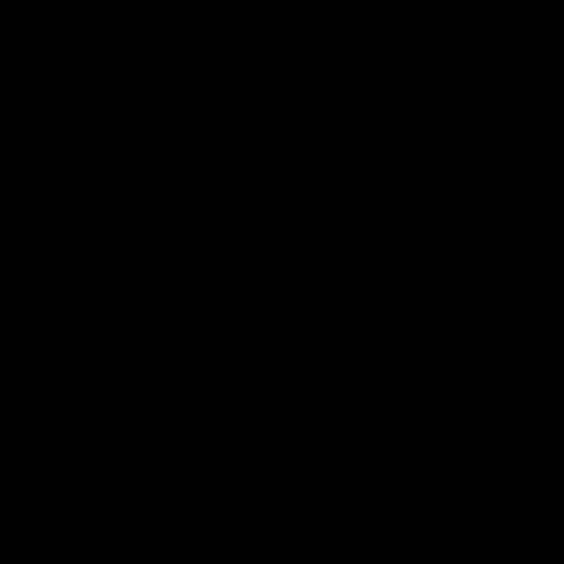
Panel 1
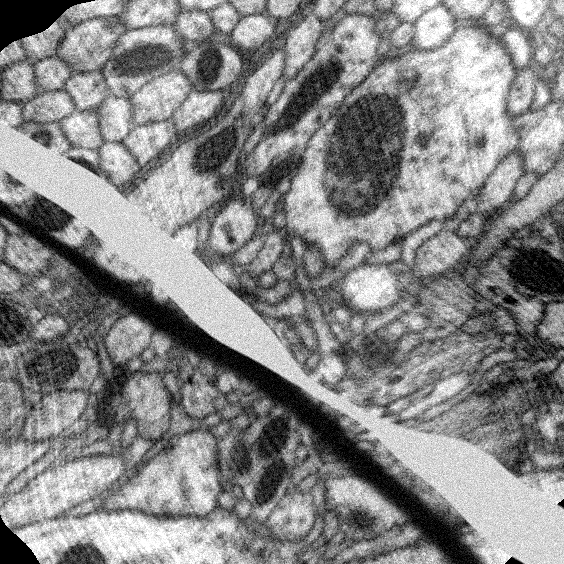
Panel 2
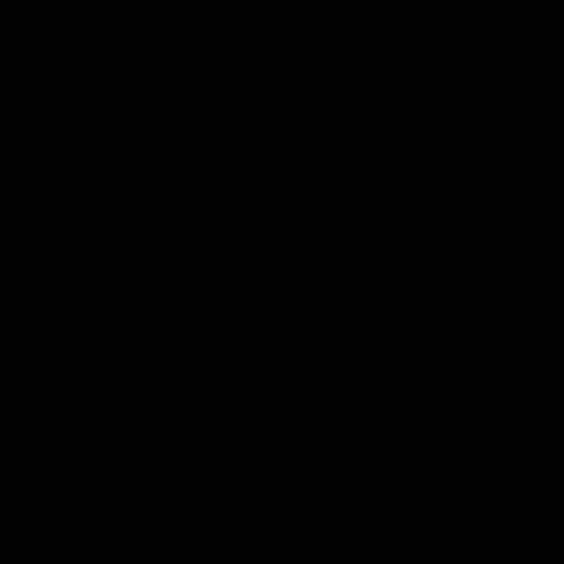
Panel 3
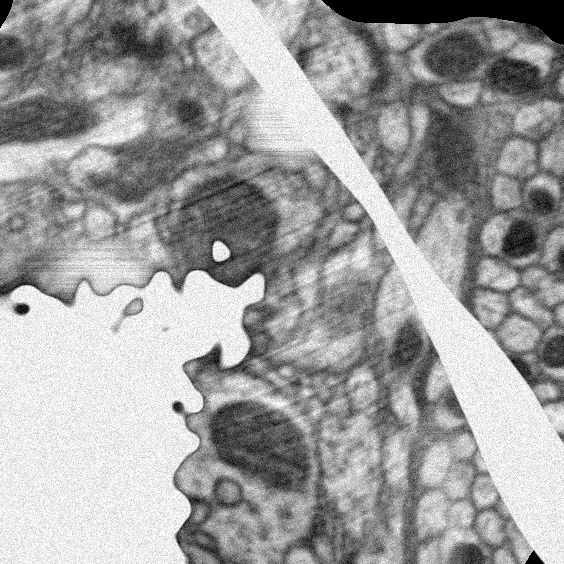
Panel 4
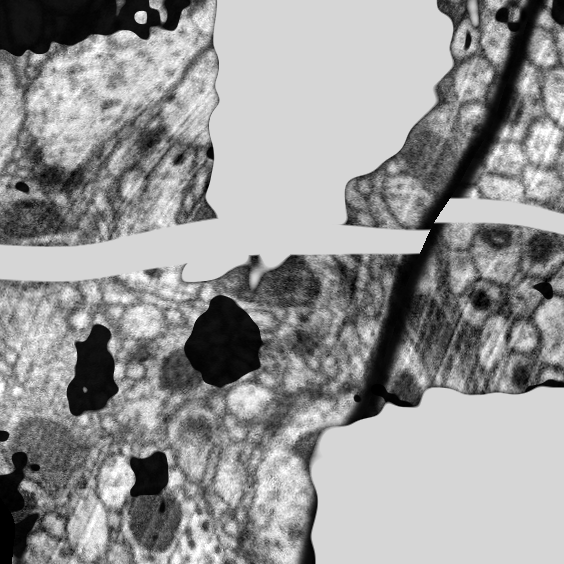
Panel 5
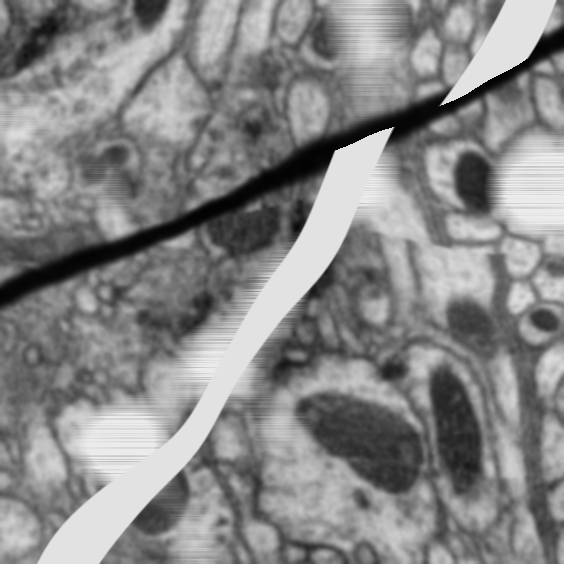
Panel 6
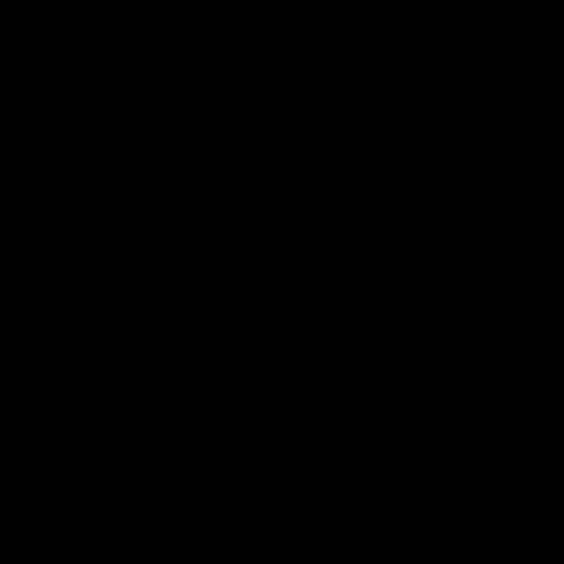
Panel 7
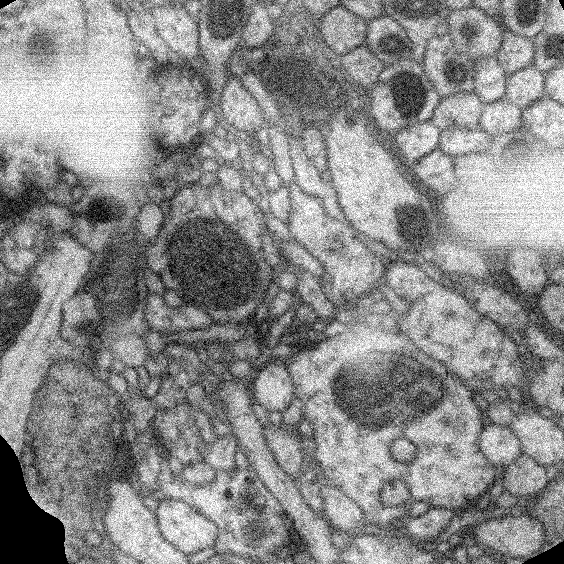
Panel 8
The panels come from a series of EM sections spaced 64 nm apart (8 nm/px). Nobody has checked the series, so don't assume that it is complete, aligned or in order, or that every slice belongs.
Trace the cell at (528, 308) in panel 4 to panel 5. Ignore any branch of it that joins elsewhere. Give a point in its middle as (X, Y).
(503, 189)

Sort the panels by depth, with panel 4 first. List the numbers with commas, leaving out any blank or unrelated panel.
4, 8, 2, 6, 5

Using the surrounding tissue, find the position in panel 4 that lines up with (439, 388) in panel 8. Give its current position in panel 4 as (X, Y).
(303, 488)

